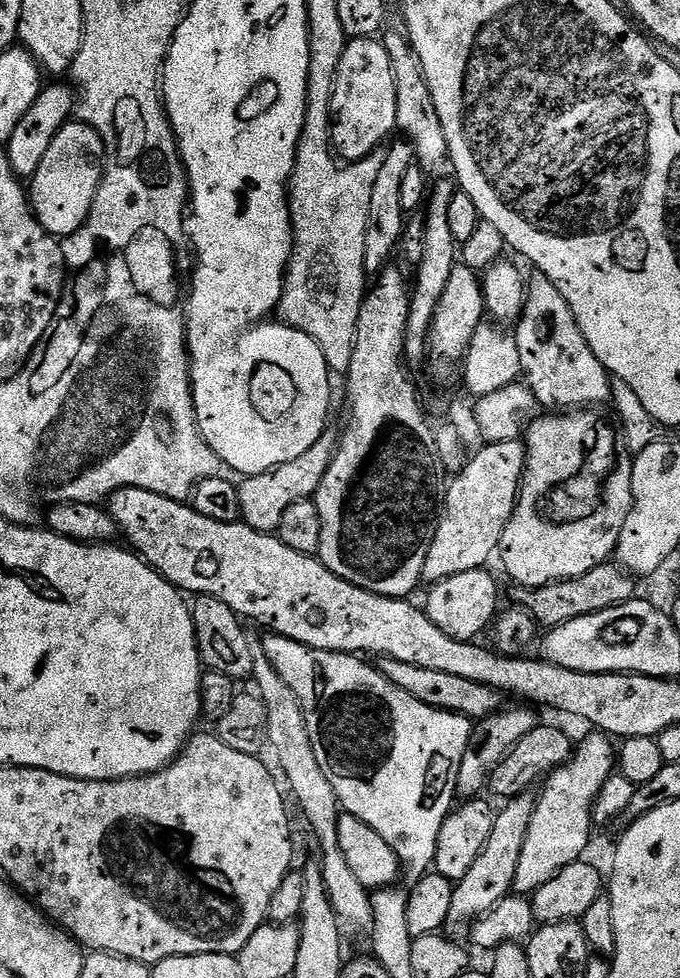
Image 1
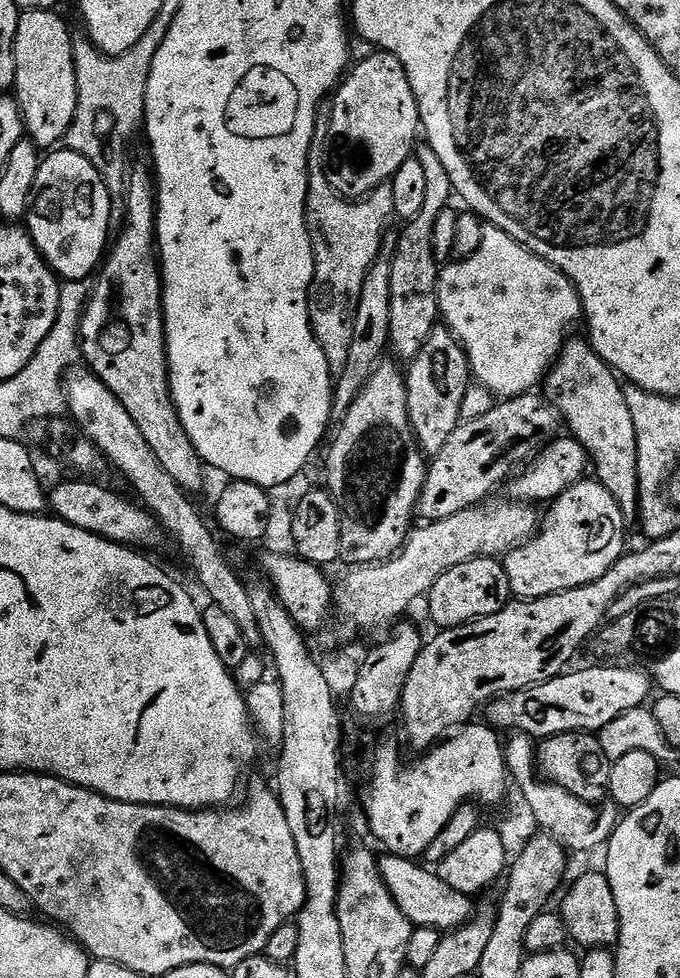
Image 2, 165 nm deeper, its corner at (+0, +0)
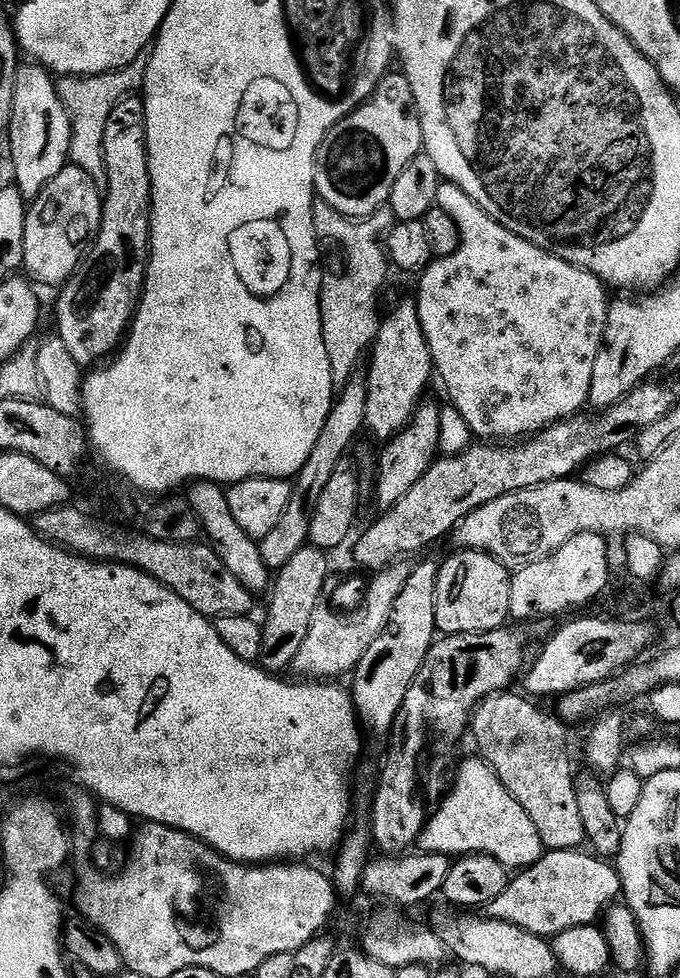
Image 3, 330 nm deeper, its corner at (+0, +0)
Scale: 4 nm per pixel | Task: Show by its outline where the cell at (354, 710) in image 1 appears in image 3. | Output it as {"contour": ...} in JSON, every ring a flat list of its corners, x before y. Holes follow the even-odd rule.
{"contour":[[482,758,476,760,464,760,454,772,451,788,444,793,439,801,436,813,427,817,424,832,420,835,418,848,421,853,459,858,461,856,492,856,498,862,502,862,509,870,523,870,531,864,536,864,544,855,546,849,538,830,534,830,534,822,530,822,530,814,518,806,518,802,502,786,498,774]]}

